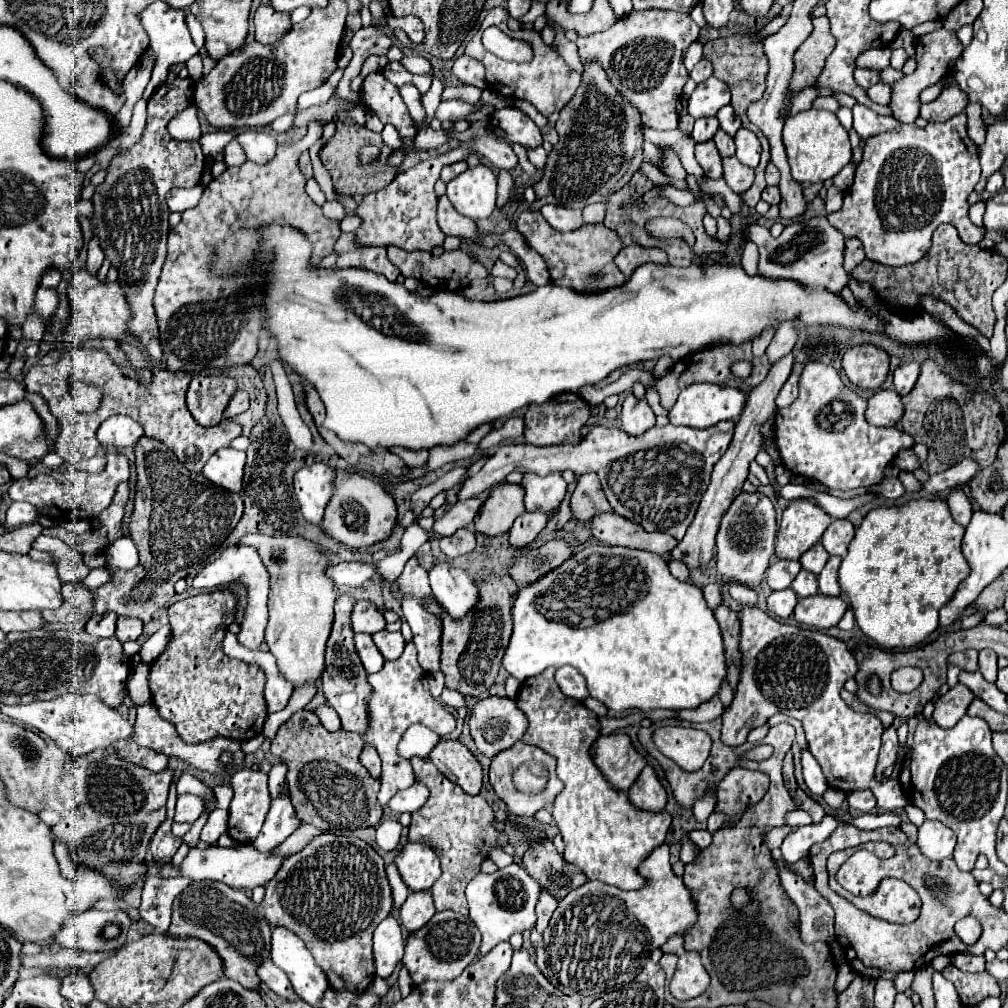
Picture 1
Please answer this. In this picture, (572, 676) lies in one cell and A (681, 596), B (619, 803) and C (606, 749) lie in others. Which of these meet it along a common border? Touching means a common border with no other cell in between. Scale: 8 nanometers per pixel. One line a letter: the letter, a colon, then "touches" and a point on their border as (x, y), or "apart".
A: touches (579, 672)
B: touches (561, 689)
C: apart

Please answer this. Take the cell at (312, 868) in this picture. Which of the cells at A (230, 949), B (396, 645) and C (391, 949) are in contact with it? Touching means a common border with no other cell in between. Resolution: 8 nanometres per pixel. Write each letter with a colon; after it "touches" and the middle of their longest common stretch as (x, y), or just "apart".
A: touches (268, 922)
B: apart
C: touches (372, 944)

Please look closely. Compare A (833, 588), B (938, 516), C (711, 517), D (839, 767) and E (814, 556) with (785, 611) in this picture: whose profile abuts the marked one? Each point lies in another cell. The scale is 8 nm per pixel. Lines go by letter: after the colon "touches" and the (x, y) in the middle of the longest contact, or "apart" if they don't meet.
A: apart
B: apart
C: apart
D: touches (772, 615)
E: apart

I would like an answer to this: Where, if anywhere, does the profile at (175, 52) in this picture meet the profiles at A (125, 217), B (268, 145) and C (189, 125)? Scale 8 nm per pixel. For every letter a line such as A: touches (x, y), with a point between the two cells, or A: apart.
A: touches (156, 90)
B: apart
C: apart

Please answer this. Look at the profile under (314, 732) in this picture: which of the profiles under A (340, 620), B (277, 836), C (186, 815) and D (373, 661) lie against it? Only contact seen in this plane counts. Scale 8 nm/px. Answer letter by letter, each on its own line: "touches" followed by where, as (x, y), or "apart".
A: touches (352, 731)
B: touches (293, 807)
C: apart
D: apart

